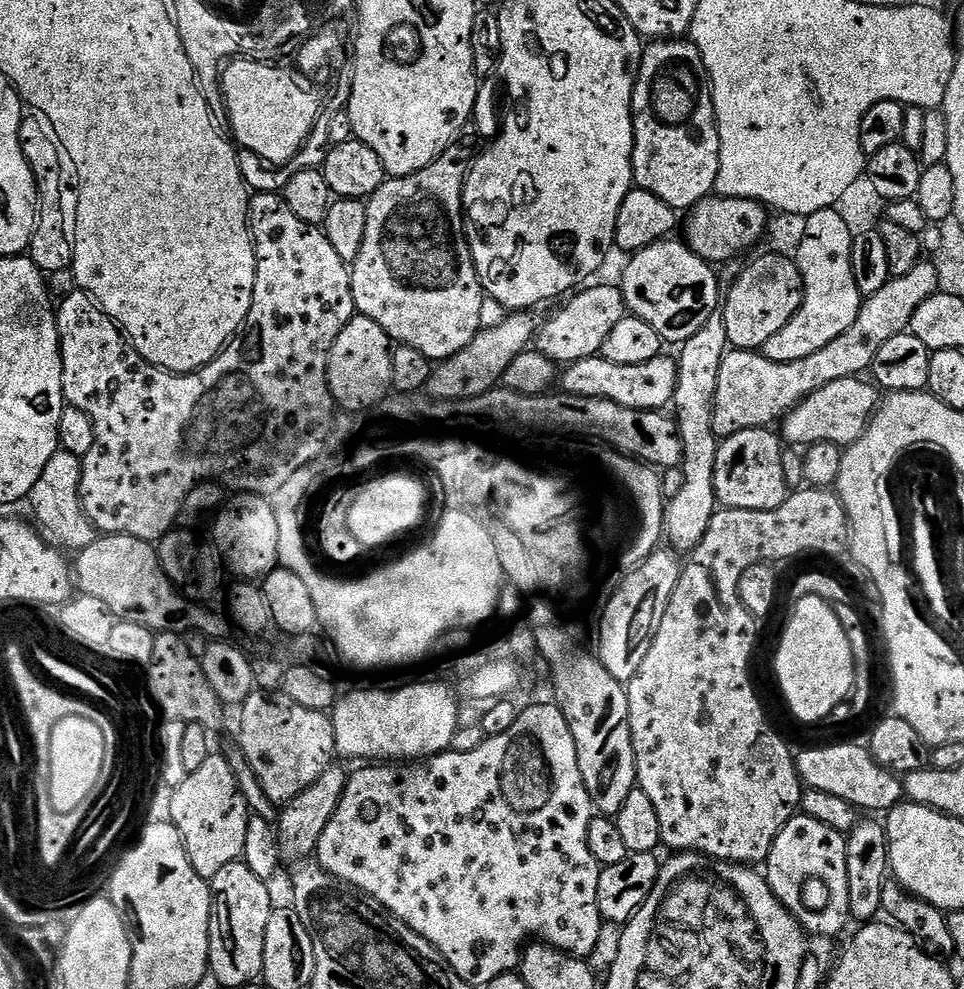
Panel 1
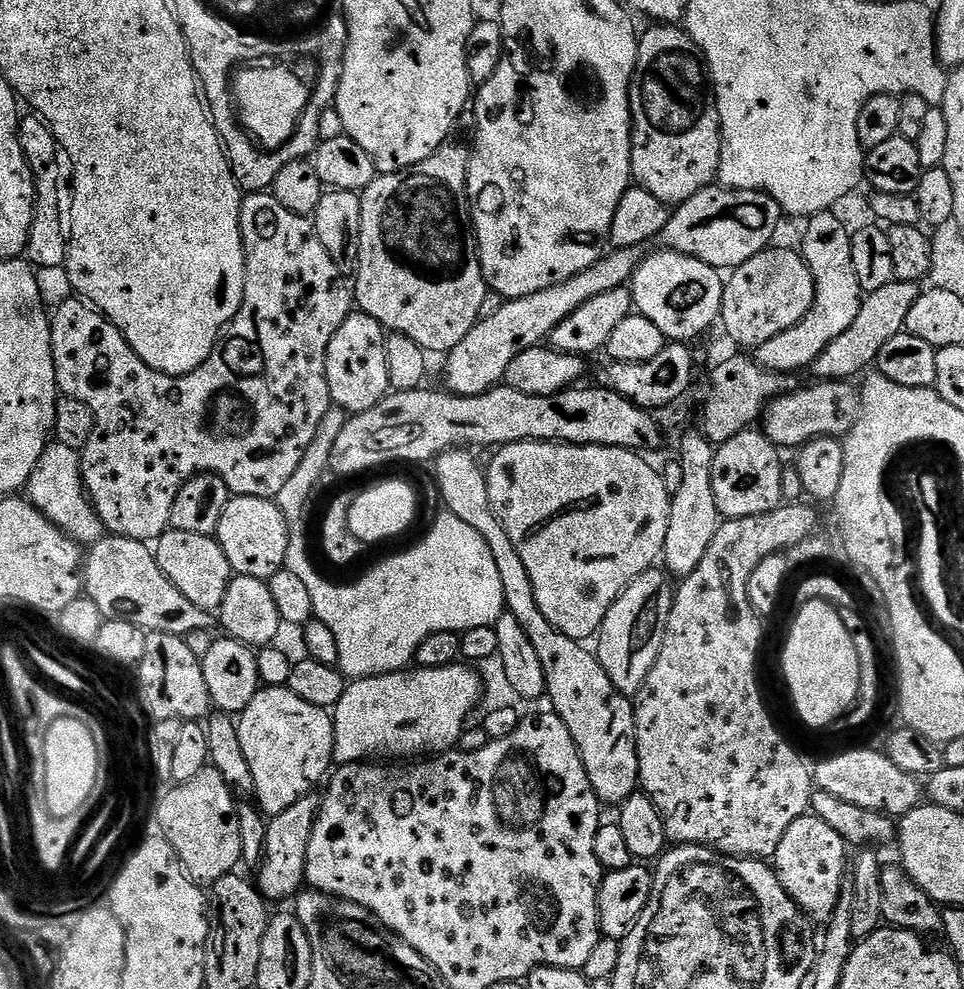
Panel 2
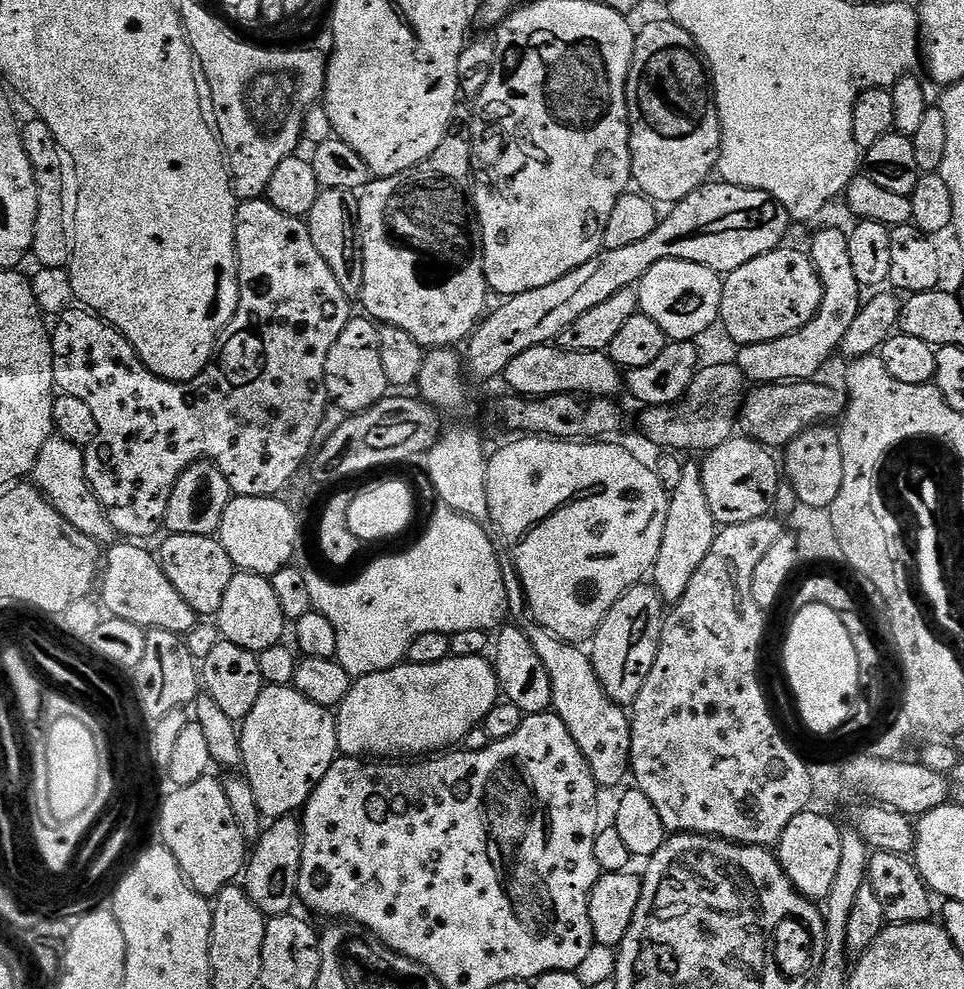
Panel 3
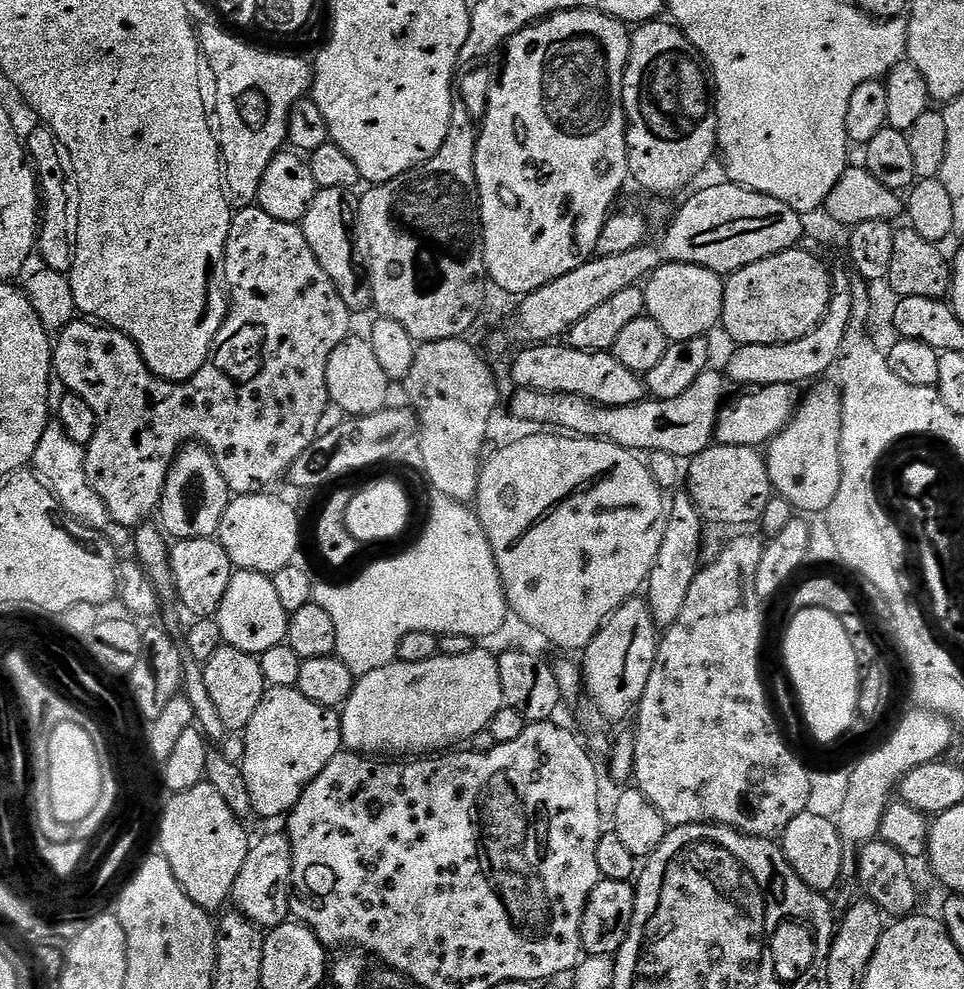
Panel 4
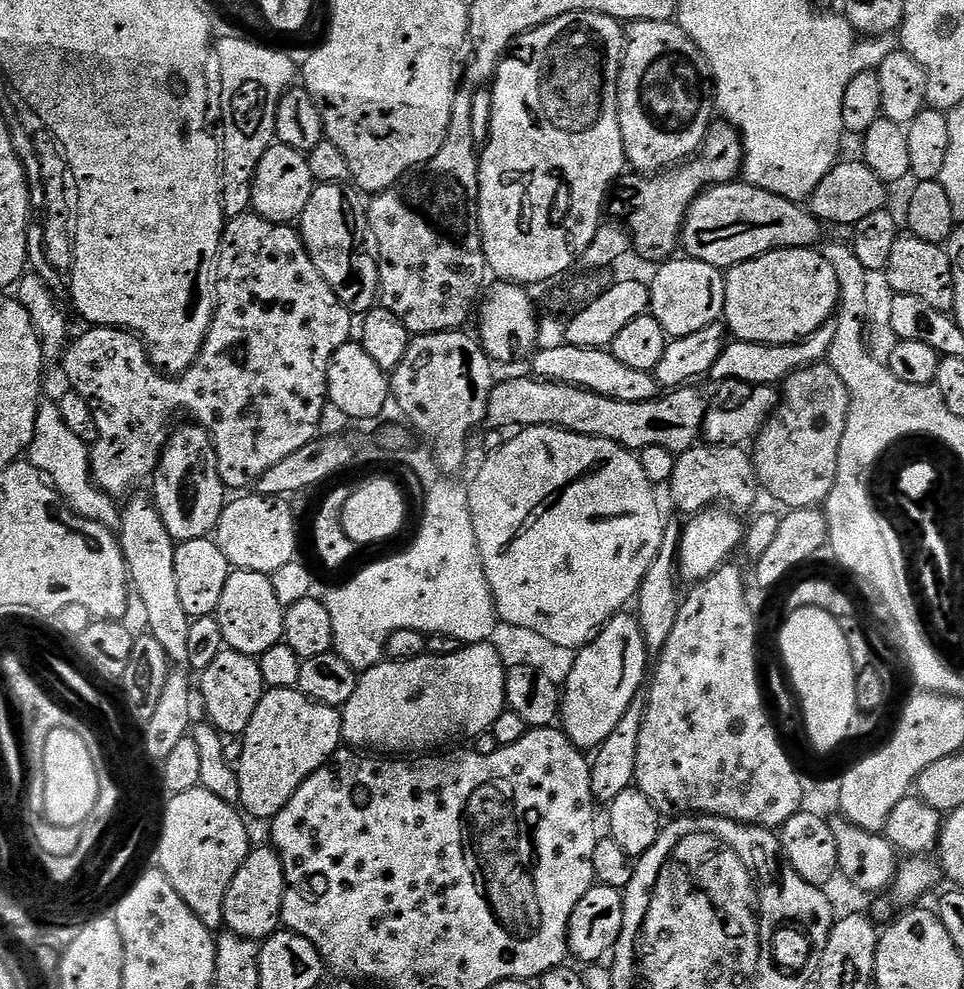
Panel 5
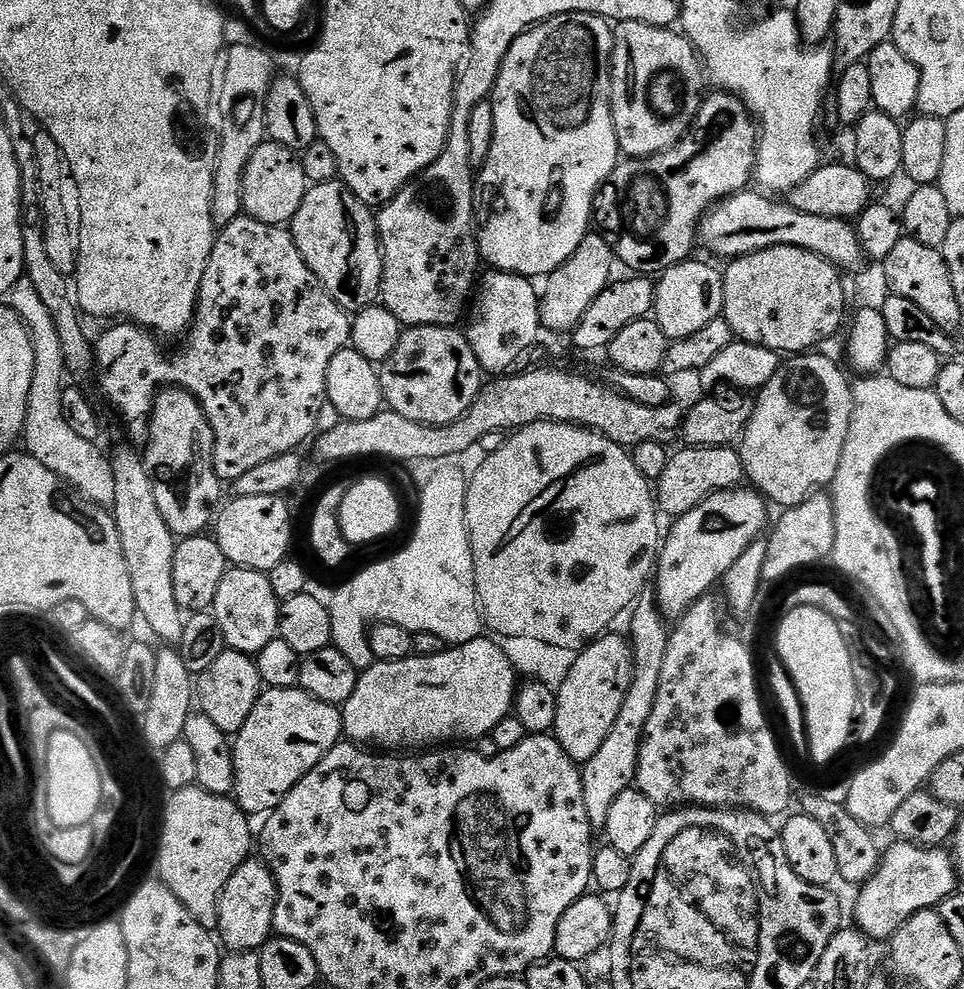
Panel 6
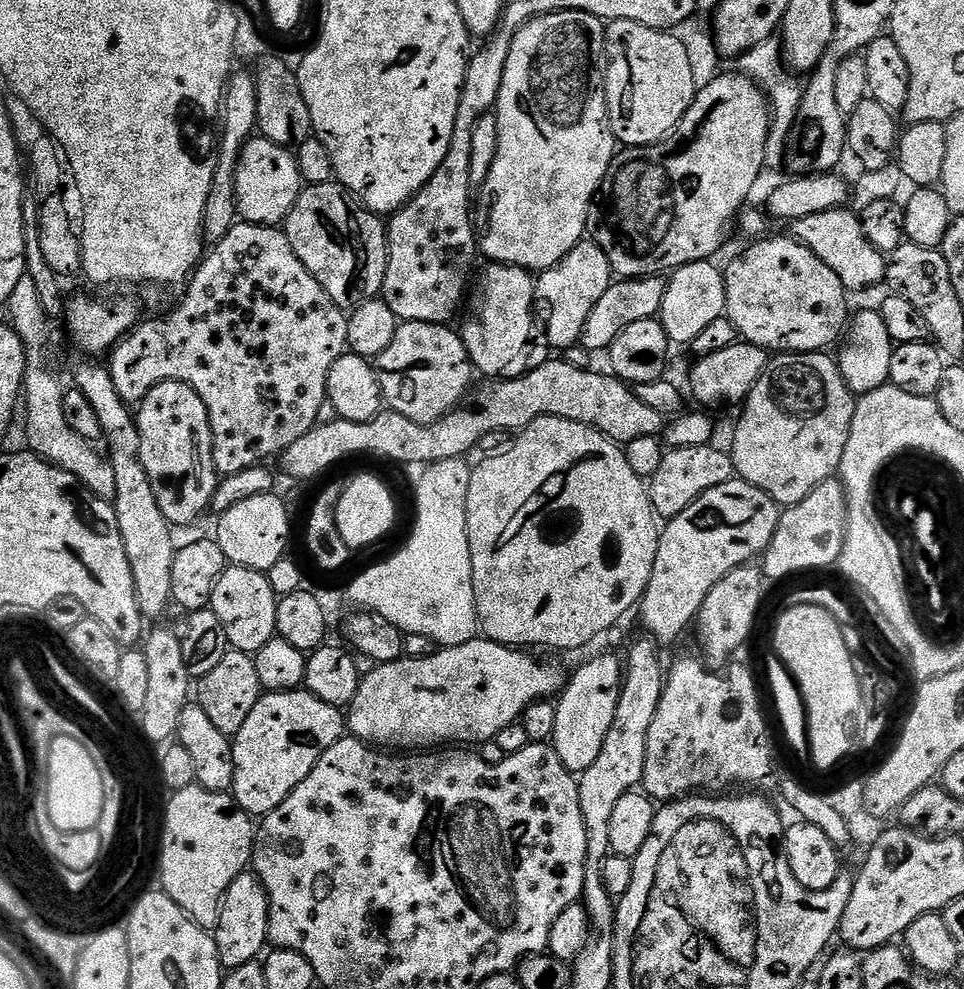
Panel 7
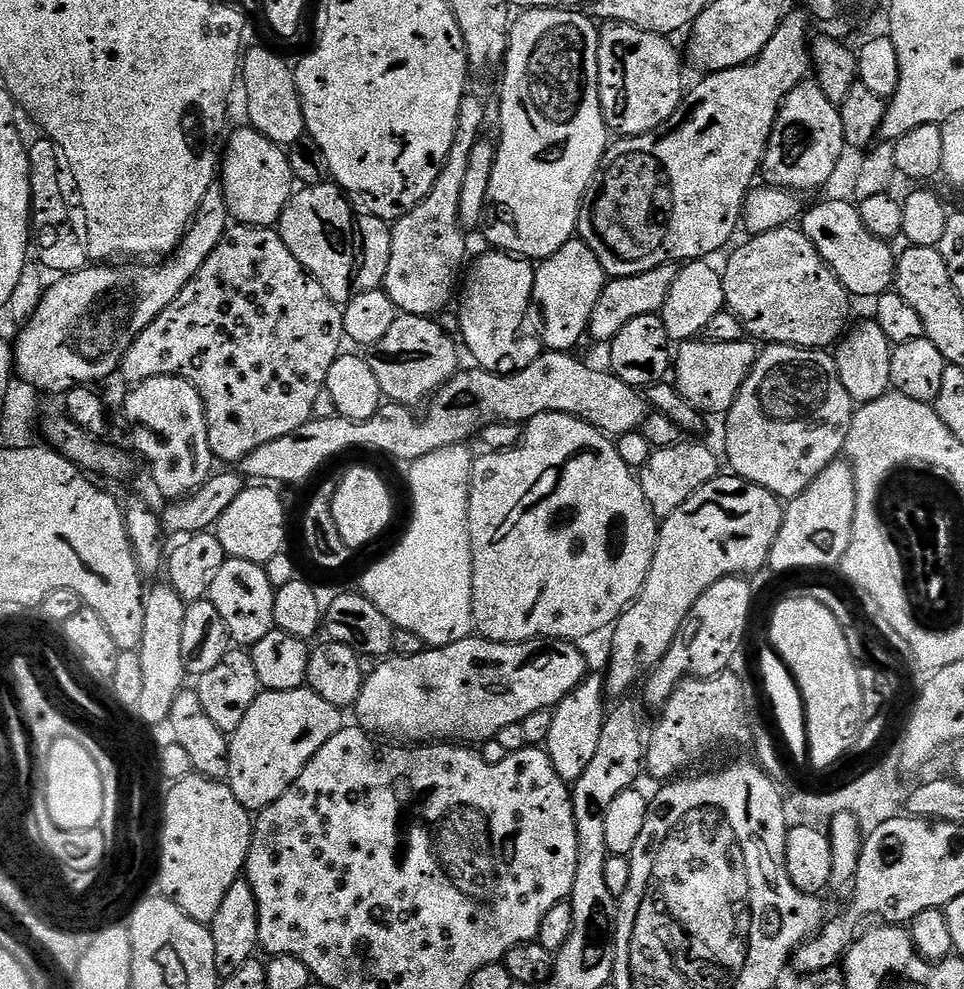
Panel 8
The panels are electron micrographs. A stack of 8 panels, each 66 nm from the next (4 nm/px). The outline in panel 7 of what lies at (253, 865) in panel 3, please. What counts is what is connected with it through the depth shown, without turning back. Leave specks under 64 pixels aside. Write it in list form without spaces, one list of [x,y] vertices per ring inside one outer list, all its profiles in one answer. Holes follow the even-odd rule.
[[[246,870],[238,874],[234,882],[230,882],[220,907],[218,926],[214,929],[221,969],[231,970],[238,966],[246,966],[246,962],[257,959],[265,951],[264,944],[269,943],[269,912],[268,892],[255,872]]]

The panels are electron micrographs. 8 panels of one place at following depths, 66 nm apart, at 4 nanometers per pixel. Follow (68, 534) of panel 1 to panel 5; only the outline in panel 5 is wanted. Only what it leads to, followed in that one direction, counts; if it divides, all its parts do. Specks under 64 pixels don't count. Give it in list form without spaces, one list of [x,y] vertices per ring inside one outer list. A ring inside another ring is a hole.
[[[41,403],[38,418],[34,422],[34,438],[26,453],[27,459],[39,472],[43,472],[52,487],[60,491],[61,496],[80,516],[98,521],[107,528],[120,527],[121,509],[113,497],[108,496],[96,484],[92,477],[92,454],[89,441],[78,438],[62,418],[59,403]]]

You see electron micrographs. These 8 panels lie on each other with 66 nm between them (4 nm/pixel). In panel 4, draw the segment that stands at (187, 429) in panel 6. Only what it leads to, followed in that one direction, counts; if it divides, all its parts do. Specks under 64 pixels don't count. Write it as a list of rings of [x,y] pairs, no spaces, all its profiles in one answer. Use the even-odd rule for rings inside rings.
[[[189,442],[176,455],[164,478],[158,509],[159,523],[173,541],[190,538],[211,540],[220,531],[222,514],[226,514],[229,499],[228,483],[226,478],[222,478],[212,451],[199,442]]]

